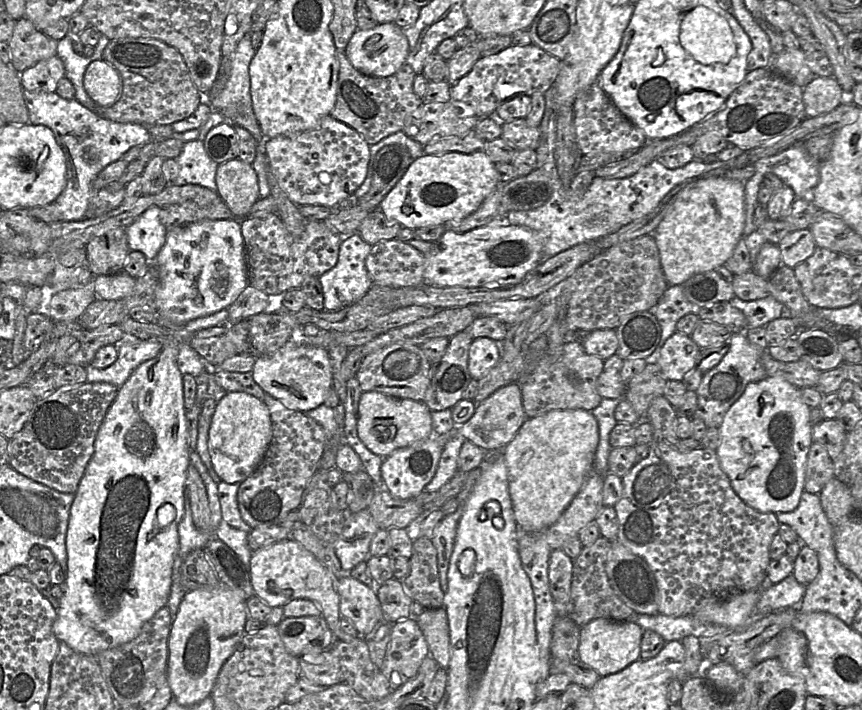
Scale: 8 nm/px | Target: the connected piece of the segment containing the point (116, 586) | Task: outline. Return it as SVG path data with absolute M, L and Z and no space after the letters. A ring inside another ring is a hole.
M165 343L156 357L142 363L120 387L97 433L93 456L87 464L70 508L66 535L67 571L65 590L59 600L57 617L53 623L52 630L60 642L66 643L73 650L83 654L96 655L101 651L133 640L139 634L143 625L159 609L166 606L170 595L172 569L178 551L179 525L185 508L184 491L185 487L187 489L187 469L190 465L183 374L177 365L179 351L180 346L177 343Z

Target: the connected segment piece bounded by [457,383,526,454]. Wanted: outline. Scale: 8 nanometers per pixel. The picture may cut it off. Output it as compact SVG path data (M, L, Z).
M511 383L497 389L478 403L473 416L457 427L457 434L462 435L465 440L480 447L487 454L492 451L501 451L514 438L525 420L526 414L523 409L519 384Z

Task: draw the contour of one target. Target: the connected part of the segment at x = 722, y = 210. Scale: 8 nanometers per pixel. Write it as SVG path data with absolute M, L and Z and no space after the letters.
M721 176L690 181L674 198L665 216L651 233L660 253L661 265L670 285L683 284L691 276L726 267L737 243L744 237L746 224L745 182Z

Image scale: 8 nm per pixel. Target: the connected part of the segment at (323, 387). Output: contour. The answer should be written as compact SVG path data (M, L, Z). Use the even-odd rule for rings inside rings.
M290 340L274 354L256 358L252 375L266 393L287 408L301 412L324 405L332 388L332 367L328 351L323 347L298 345Z

